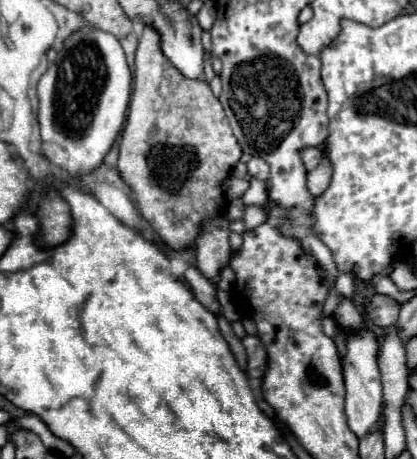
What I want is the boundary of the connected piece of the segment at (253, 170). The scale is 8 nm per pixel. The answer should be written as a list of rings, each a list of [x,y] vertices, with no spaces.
[[[253,157],[247,163],[247,169],[249,169],[249,175],[255,177],[255,179],[261,179],[261,181],[269,179],[269,165],[261,157]]]

